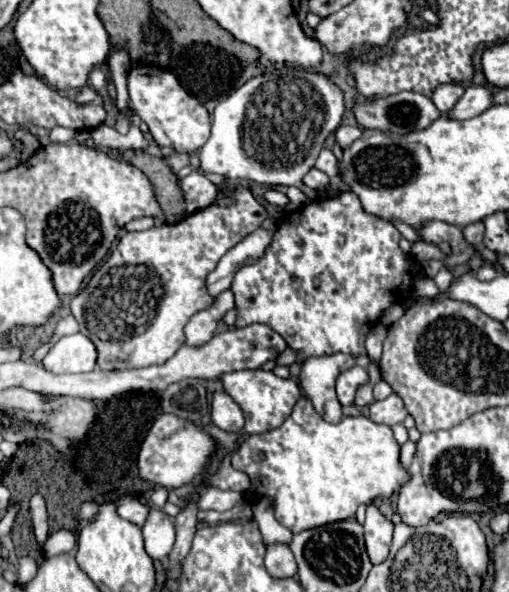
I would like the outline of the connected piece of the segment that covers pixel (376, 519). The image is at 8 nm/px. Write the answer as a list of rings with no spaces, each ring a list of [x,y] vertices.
[[[368,505],[364,521],[364,539],[372,565],[378,565],[388,557],[392,543],[392,529],[394,525],[374,505]]]

